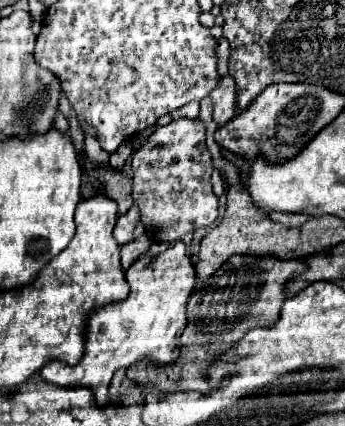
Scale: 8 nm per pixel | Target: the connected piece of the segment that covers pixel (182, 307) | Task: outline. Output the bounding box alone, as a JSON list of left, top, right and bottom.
[42,240,196,406]

